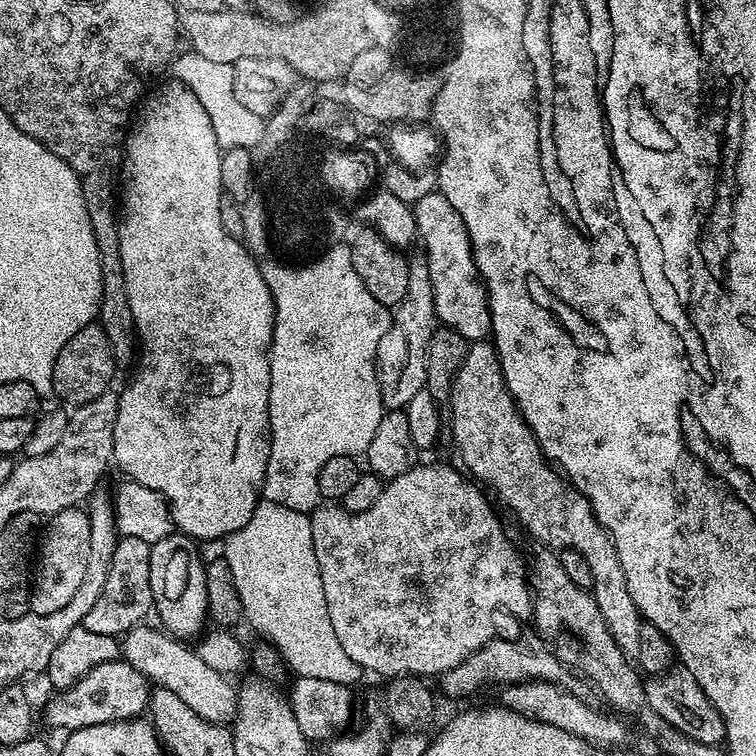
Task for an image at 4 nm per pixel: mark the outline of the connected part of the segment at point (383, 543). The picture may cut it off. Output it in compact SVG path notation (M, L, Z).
M420 462L415 468L406 470L406 474L387 481L382 494L378 494L378 502L374 502L370 510L351 513L342 506L320 506L311 513L315 557L318 558L318 569L326 592L331 625L334 626L338 640L342 642L348 657L354 658L354 662L358 662L358 666L365 673L377 672L380 676L386 676L385 678L408 675L439 678L454 666L458 666L458 662L462 662L470 654L477 652L482 645L489 644L494 639L497 632L492 625L492 615L495 612L509 612L512 616L524 616L524 618L532 615L534 596L530 591L529 577L526 575L526 560L520 557L519 550L512 545L511 538L504 533L504 524L492 509L493 501L491 499L488 501L484 497L485 489L469 479L459 467L456 468L451 468L448 464Z

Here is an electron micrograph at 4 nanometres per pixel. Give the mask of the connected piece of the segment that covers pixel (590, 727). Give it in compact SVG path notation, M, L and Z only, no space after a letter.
M526 680L522 684L509 684L503 689L504 692L500 696L499 703L503 707L510 709L512 712L517 712L530 720L540 720L544 724L550 726L558 726L558 730L566 730L570 734L574 734L583 740L589 740L591 744L602 748L618 748L625 742L624 739L628 736L628 728L623 724L625 721L619 715L613 714L611 711L599 712L596 708L591 708L584 700L579 700L572 692L567 692L567 687L559 684L546 684L543 680Z

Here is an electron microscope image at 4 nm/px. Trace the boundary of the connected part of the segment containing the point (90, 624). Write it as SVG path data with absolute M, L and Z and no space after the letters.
M120 536L117 549L109 563L109 574L106 575L106 586L94 602L94 610L86 614L82 627L94 634L110 634L117 638L136 627L145 619L147 612L153 611L152 591L150 590L150 550L151 544L142 542L142 538Z

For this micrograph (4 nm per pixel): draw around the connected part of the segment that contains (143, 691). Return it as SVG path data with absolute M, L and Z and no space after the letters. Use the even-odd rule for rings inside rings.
M121 658L102 662L102 666L94 666L86 678L74 682L74 686L61 688L42 709L42 715L48 719L52 728L65 728L68 734L86 726L98 726L106 722L119 720L135 720L145 715L148 706L150 681L138 674L134 666Z

